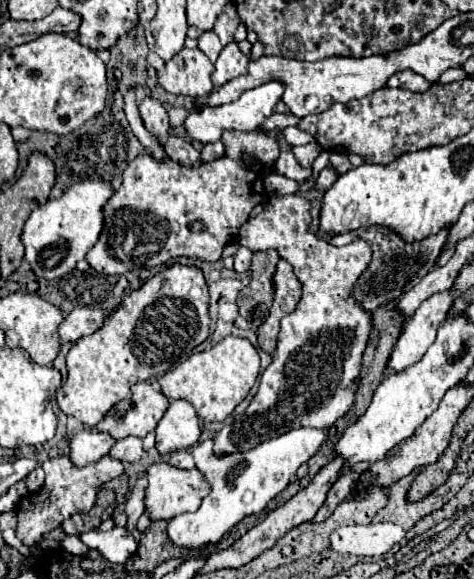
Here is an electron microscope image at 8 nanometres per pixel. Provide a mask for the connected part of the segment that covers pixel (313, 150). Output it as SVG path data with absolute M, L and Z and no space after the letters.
M317 143L297 147L297 161L313 161L319 153L321 153L321 147Z

